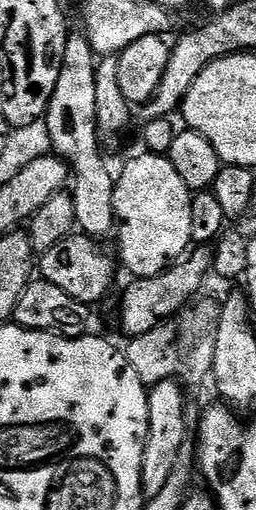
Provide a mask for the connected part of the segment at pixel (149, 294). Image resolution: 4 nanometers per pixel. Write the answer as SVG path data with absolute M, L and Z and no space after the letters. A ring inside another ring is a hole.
M199 244L182 260L167 267L163 273L152 278L135 278L129 281L131 283L128 284L127 291L124 292L123 299L119 302L119 322L123 325L124 332L127 333L126 337L128 339L139 337L149 332L150 329L155 329L171 320L169 318L173 317L187 301L190 303L199 294L197 292L202 288L207 274L209 278L214 264L215 255L212 247Z

